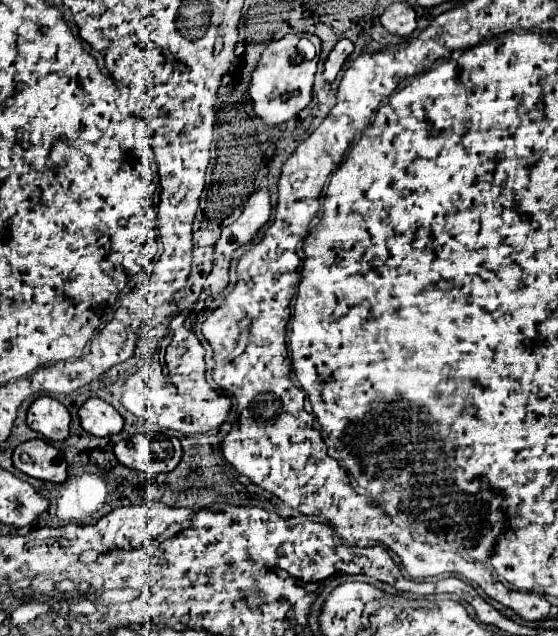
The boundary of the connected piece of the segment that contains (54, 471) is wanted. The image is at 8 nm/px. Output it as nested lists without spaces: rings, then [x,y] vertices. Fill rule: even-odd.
[[[43,439],[21,443],[13,451],[13,465],[21,473],[35,479],[51,483],[63,483],[67,479],[67,463],[63,459],[63,453],[47,445]]]

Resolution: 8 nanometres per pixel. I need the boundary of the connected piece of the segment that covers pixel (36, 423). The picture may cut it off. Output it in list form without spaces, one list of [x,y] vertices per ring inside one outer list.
[[[39,397],[27,411],[27,425],[51,441],[63,441],[69,435],[69,411],[57,399]]]

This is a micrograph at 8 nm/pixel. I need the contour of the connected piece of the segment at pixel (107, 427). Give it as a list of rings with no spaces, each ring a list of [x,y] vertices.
[[[97,397],[87,399],[79,407],[79,419],[81,419],[81,427],[95,437],[115,435],[123,429],[123,417],[109,403]]]

